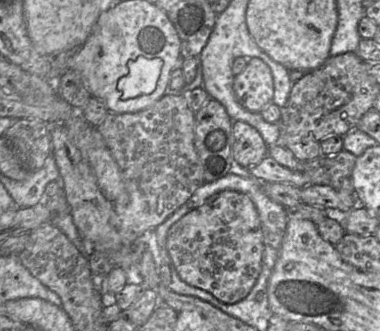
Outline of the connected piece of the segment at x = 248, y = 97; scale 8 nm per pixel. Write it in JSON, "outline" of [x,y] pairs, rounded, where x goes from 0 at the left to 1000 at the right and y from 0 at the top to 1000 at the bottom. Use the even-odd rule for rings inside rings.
{"outline":[[[650,175],[645,208],[616,233],[624,305],[650,332],[684,341],[718,311],[721,242],[711,202],[684,175]]]}

